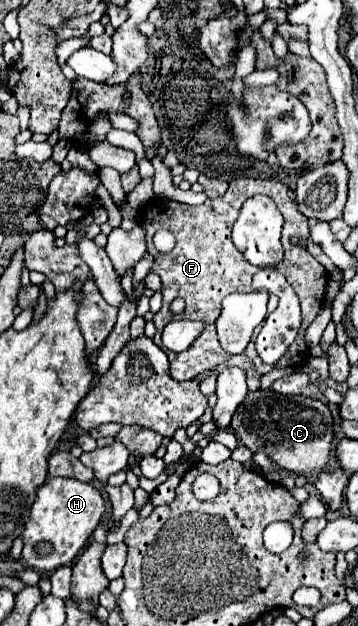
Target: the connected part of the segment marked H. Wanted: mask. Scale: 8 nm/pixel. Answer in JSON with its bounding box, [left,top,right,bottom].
[23,479,105,573]

